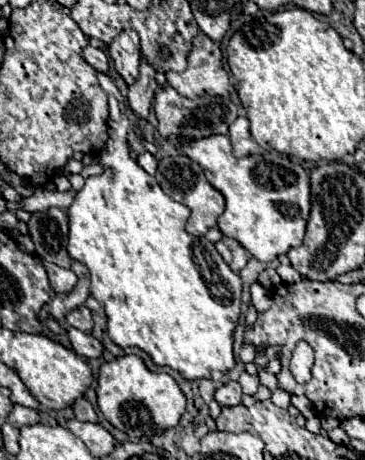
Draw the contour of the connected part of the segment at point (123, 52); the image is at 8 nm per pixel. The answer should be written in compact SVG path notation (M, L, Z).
M123 30L107 48L107 54L113 60L113 66L117 74L127 82L133 84L139 76L139 58L141 58L141 48L139 48L139 38L135 30Z

